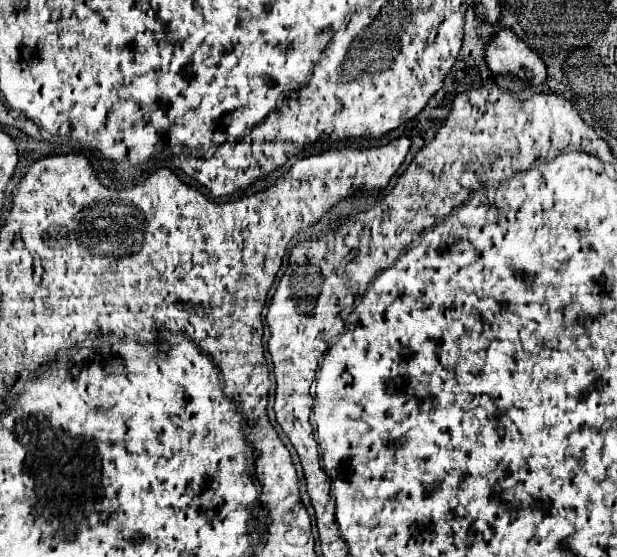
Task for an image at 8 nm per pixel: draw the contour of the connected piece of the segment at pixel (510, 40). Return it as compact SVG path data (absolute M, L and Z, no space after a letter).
M501 29L489 39L485 61L495 75L519 75L535 83L545 81L545 63L511 29Z

